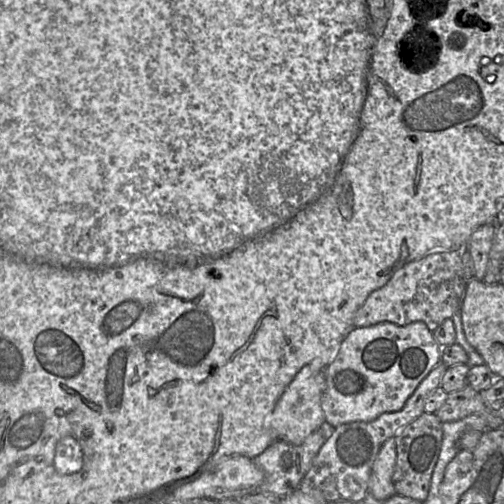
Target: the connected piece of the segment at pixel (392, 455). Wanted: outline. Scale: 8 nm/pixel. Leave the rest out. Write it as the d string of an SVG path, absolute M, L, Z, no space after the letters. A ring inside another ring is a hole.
M395 437L389 438L378 452L369 479L369 492L382 502L396 494L392 481L396 457Z

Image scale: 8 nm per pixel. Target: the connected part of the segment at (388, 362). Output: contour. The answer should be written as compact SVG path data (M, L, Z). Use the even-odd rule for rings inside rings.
M382 322L353 328L342 342L335 359L326 367L326 387L322 397L325 424L330 428L351 422L371 422L383 413L398 412L423 379L441 362L441 346L424 322L398 326Z

